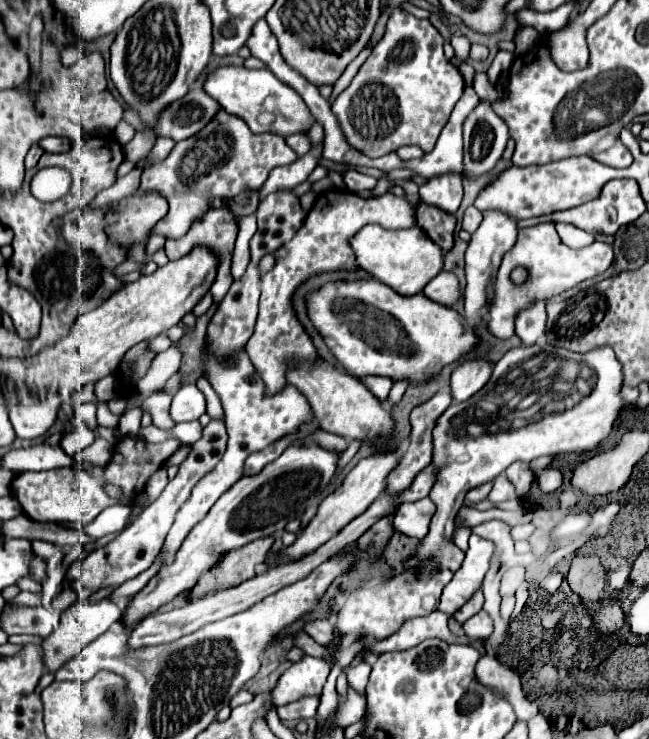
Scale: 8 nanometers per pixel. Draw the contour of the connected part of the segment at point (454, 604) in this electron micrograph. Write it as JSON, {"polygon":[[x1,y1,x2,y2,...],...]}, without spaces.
{"polygon":[[470,535,470,549,466,551,466,559,462,567,454,573,454,579,444,587,438,609,452,615,478,589,482,589,482,581,490,569,492,557,494,557,494,543,478,535]]}

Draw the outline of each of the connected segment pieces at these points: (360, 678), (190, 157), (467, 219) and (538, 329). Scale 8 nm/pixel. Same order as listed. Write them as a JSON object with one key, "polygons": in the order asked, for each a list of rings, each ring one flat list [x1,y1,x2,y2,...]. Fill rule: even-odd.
{"polygons":[[[358,663,358,665,346,665,342,667,342,673,348,679,348,685,360,693,366,693,368,685,368,675,371,673,371,665,368,663]],[[220,109,198,135,176,143,164,161,150,165,142,173,138,193,160,193,170,205,170,211,152,227,150,235,180,239,196,219,212,209,212,199,232,199,244,191,256,191,268,179,272,167,290,165,296,157,296,151,280,135,254,135,244,119]],[[472,205,464,211,464,219,462,219,462,229,466,229,468,233,474,233,482,223,482,213]],[[544,301,536,303,528,311,520,311,516,317,516,335,522,339,524,345,534,345,546,333,546,311]]]}

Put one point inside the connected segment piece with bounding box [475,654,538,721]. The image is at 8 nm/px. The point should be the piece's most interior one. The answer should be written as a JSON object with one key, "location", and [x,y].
{"location":[491,673]}

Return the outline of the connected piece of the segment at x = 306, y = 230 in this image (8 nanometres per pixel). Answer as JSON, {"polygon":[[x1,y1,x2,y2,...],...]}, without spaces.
{"polygon":[[330,187,316,197,310,213,306,215,302,227,296,231,292,241,284,243,274,253,276,263,272,271,268,271,260,281,262,295,258,323,254,335,246,343,246,353,252,365,256,367,260,379,264,381,264,395,276,395,288,385,288,367,296,367,306,361,320,361,320,355,310,335,298,321,296,311,292,307,294,293,302,283,316,275,330,271,358,271,360,265,352,251,352,239,366,225,380,225,384,229,408,229,416,225,416,217,412,205,406,199,396,197,392,193,362,199,354,193,346,193,346,189]]}

